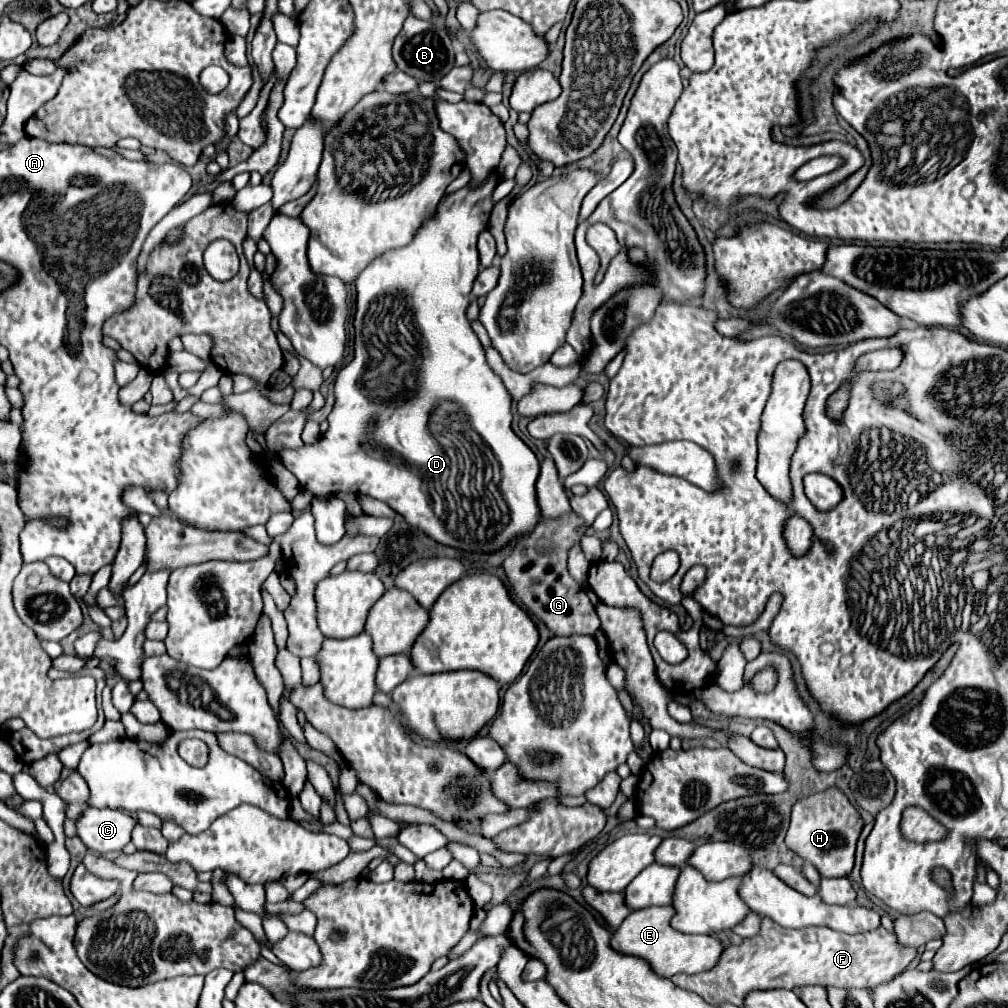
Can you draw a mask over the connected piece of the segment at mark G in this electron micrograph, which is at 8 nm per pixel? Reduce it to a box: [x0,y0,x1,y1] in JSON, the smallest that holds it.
[504,513,600,635]

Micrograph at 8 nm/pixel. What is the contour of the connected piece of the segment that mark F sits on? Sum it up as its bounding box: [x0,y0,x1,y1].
[672,917,918,1007]

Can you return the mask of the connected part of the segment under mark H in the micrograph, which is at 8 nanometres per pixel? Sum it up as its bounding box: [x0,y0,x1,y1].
[786,787,864,877]

